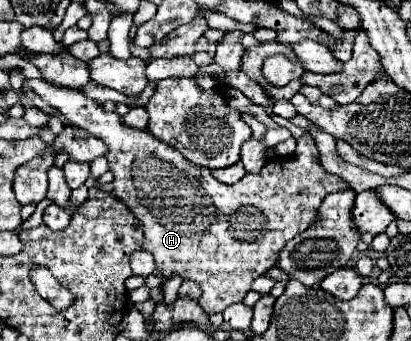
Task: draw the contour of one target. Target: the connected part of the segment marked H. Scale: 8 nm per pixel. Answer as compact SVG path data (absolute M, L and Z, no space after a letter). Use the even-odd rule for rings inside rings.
M32 79L28 81L28 85L54 109L58 109L66 119L70 119L80 129L88 131L92 137L102 139L110 147L106 159L110 161L110 169L114 173L114 195L144 225L142 249L154 255L156 267L164 269L166 279L170 277L170 273L180 273L184 279L196 281L202 287L200 307L208 315L222 313L232 303L242 303L246 293L252 289L252 281L270 271L272 267L276 267L278 253L284 249L284 245L318 221L318 209L322 199L328 193L336 193L348 187L348 183L320 169L320 153L314 137L308 133L300 139L300 157L294 155L288 157L288 161L284 157L274 157L262 167L260 173L248 173L236 185L224 185L212 177L210 169L192 165L188 159L182 157L182 153L176 153L176 149L164 145L152 133L120 125L118 113L106 113L98 103L86 99L84 93L76 89L58 89L44 79ZM206 233L214 233L214 237L210 237L214 241L204 241L202 237Z

